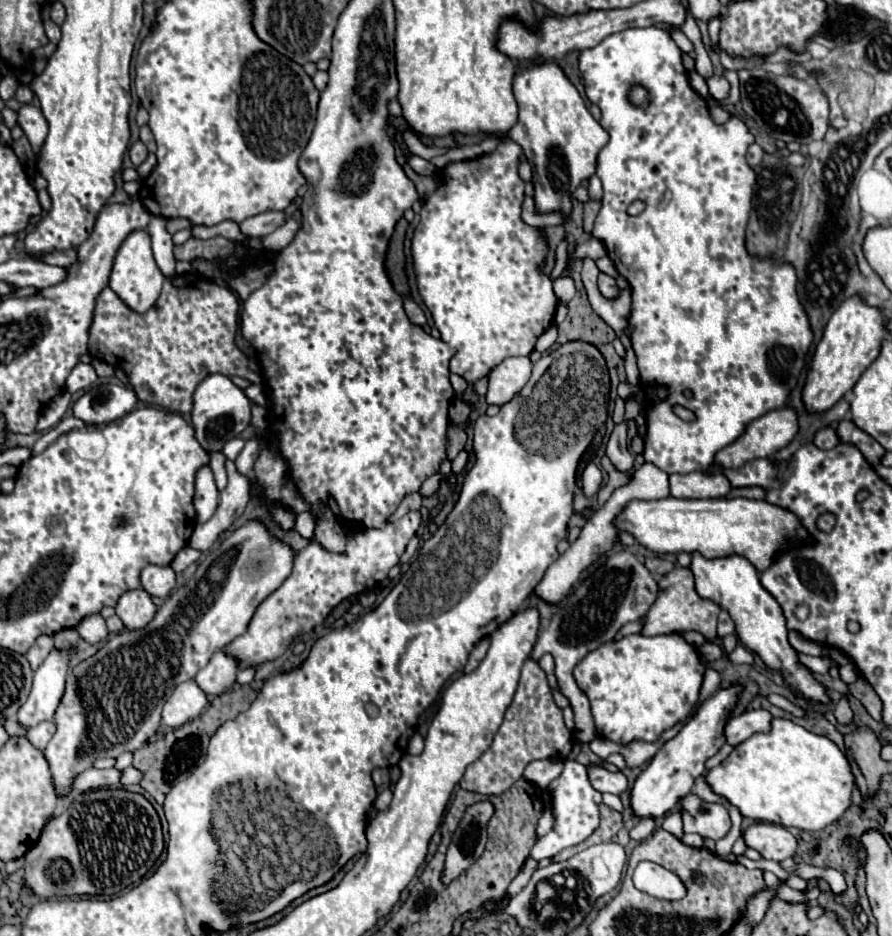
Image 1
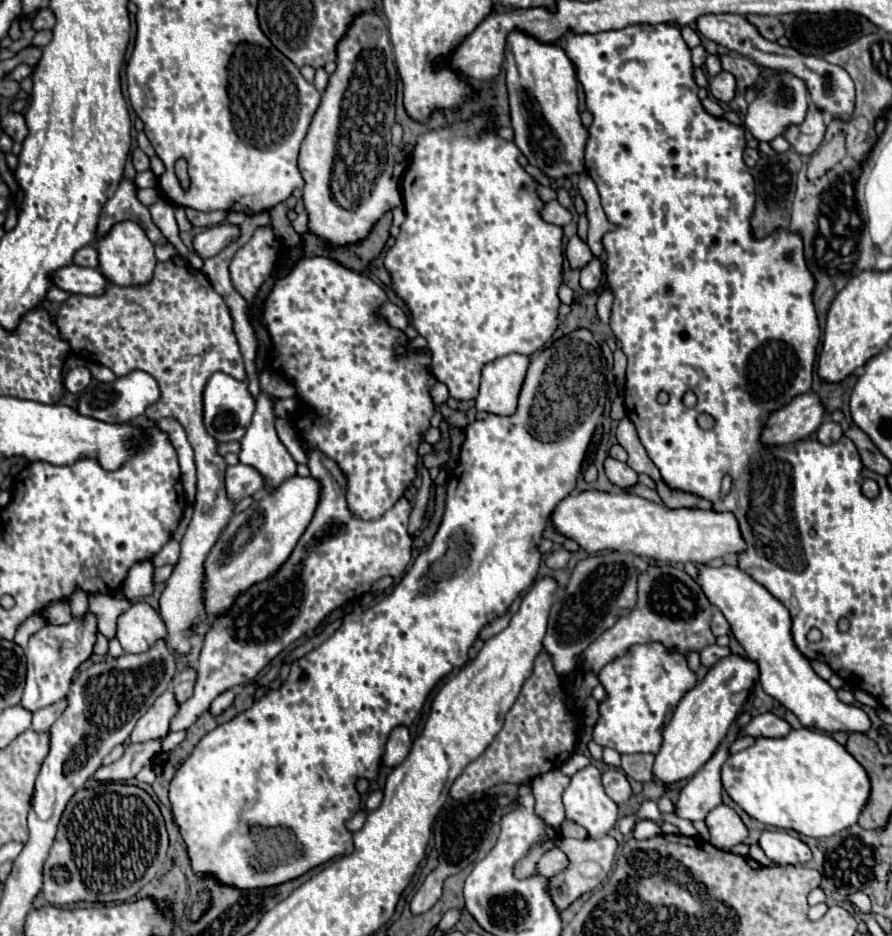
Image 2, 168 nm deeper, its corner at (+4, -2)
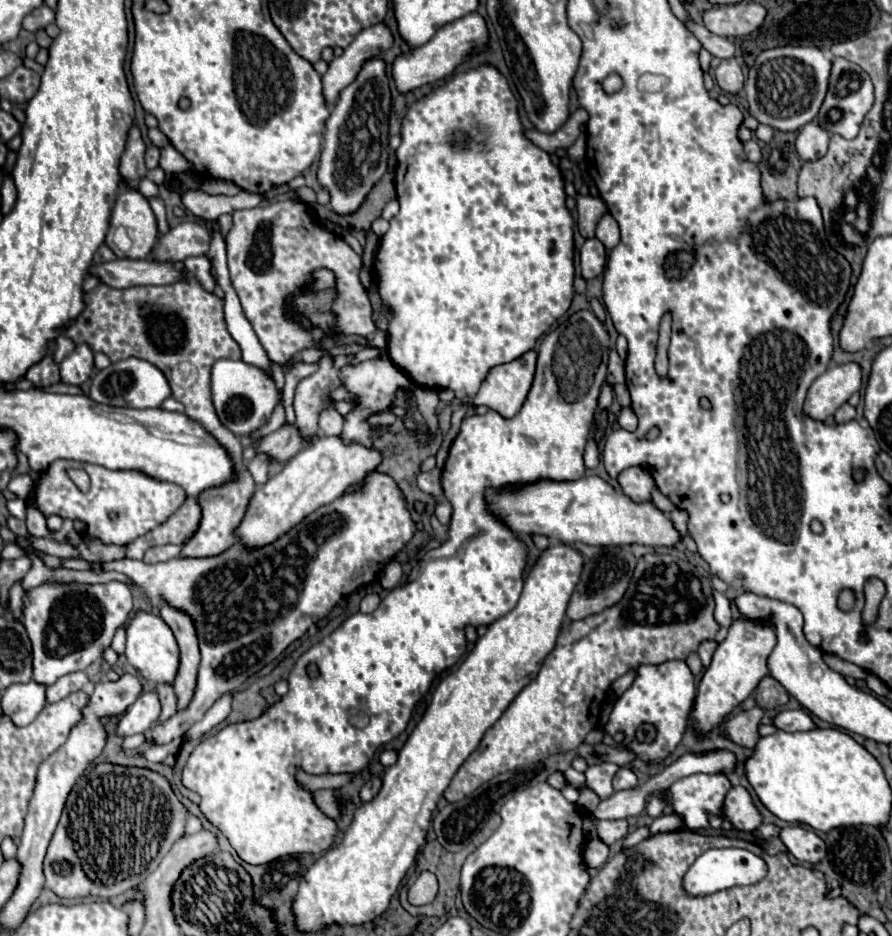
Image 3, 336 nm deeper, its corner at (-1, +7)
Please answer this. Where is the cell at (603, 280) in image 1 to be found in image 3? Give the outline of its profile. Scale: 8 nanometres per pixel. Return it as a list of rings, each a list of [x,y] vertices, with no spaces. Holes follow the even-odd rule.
[[[590,238],[584,242],[584,246],[580,250],[580,266],[582,266],[582,276],[586,280],[596,278],[604,272],[606,248],[598,238]]]

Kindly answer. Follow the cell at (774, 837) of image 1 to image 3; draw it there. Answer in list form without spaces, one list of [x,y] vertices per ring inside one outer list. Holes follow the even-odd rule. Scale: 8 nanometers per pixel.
[[[786,826],[780,830],[780,840],[798,862],[816,864],[826,856],[826,844],[814,830],[802,826]]]

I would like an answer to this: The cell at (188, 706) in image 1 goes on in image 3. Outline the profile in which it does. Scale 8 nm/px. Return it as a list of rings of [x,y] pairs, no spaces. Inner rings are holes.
[[[144,692],[128,712],[124,712],[118,720],[118,734],[130,736],[130,734],[144,734],[150,730],[154,720],[160,716],[160,698],[156,692]]]

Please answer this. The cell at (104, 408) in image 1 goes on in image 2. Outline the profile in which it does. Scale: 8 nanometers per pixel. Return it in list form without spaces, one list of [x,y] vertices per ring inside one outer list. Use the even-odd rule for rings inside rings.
[[[131,371],[129,375],[117,377],[113,383],[93,383],[87,387],[87,391],[79,399],[79,413],[87,417],[95,417],[99,421],[111,421],[111,423],[125,423],[145,413],[149,405],[153,405],[159,399],[159,387],[157,381],[145,373],[145,371]]]

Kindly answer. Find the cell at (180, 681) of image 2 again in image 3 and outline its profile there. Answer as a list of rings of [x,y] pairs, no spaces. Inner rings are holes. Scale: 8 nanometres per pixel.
[[[160,684],[156,688],[158,696],[160,696],[160,702],[162,702],[162,714],[158,718],[158,722],[164,722],[168,720],[168,716],[172,716],[176,710],[178,710],[178,698],[176,698],[176,692],[174,692],[174,686],[172,684]]]

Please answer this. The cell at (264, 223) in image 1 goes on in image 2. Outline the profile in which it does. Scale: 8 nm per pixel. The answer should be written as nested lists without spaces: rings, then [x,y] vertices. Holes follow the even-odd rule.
[[[213,225],[193,237],[193,249],[201,259],[217,255],[225,245],[235,241],[239,229],[235,225]]]

